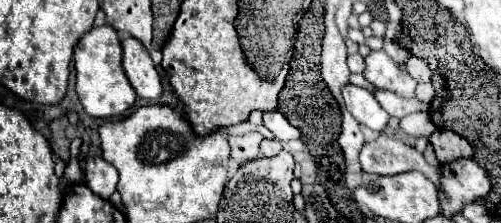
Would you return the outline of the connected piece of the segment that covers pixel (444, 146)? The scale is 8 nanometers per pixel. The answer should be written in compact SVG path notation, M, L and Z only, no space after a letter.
M441 128L437 130L429 142L433 144L433 150L437 154L437 160L441 164L451 164L459 158L473 158L473 146L459 134L455 134L453 130L447 130L447 128Z

